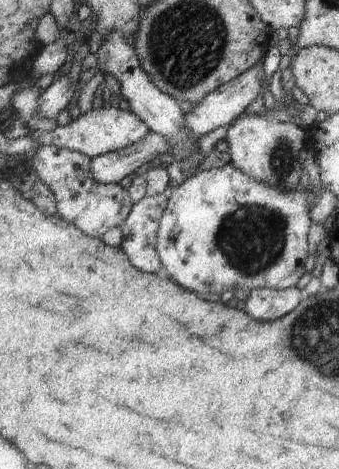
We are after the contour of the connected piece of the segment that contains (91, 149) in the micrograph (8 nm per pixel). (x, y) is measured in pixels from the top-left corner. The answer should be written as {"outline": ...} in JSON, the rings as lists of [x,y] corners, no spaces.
{"outline":[[[98,102],[97,106],[96,109],[79,115],[68,125],[57,126],[55,130],[50,132],[36,130],[32,131],[32,133],[42,146],[51,145],[68,148],[89,155],[91,158],[97,158],[102,154],[133,146],[134,143],[141,142],[142,139],[148,138],[150,133],[152,133],[146,122],[130,109],[111,108],[107,106],[106,102],[102,105]]]}

